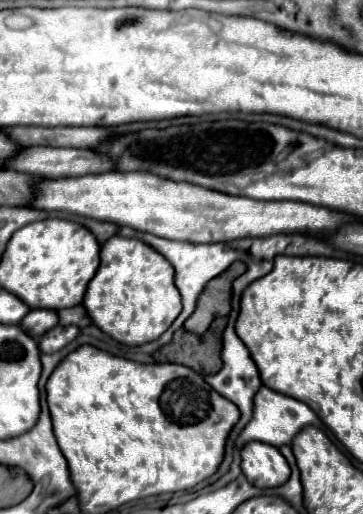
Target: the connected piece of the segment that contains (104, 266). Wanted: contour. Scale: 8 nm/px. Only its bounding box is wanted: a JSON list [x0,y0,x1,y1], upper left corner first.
[84,237,182,345]

